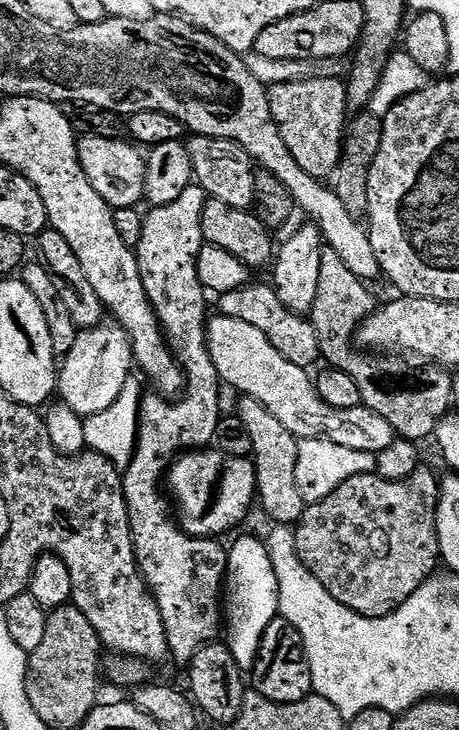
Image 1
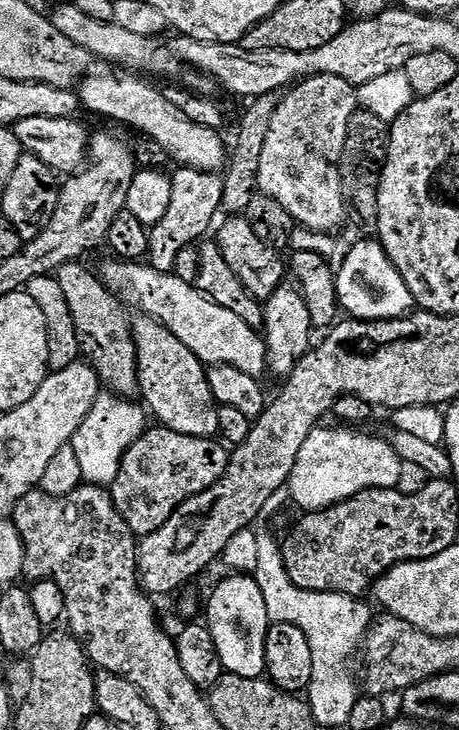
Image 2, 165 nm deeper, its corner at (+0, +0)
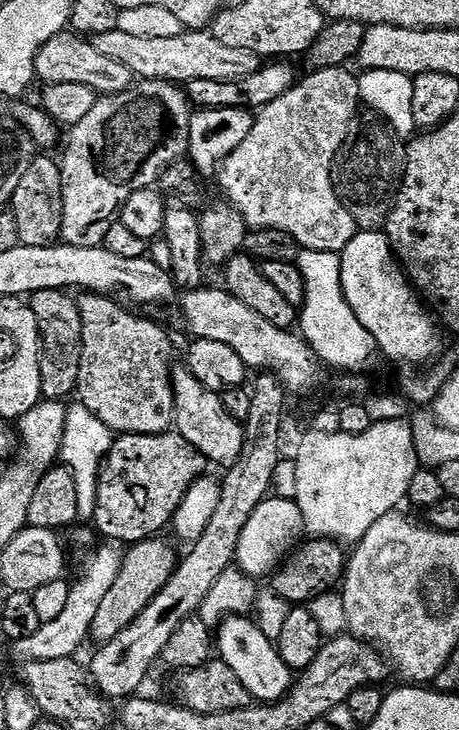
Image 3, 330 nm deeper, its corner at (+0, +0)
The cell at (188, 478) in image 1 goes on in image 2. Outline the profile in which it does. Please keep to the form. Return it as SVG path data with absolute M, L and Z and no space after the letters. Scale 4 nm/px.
M163 426L149 427L122 458L118 478L114 478L110 486L116 513L124 519L133 536L137 538L153 536L175 514L176 508L182 502L202 494L210 486L214 486L218 478L222 478L228 465L229 455L229 449L215 439L199 440L193 436L178 434Z

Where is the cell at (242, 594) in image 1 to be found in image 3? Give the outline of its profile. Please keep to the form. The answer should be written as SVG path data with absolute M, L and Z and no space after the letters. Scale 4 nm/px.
M228 616L216 632L216 650L235 672L243 688L259 703L276 703L286 696L294 683L294 674L286 666L275 643L266 638L253 619L245 616Z

